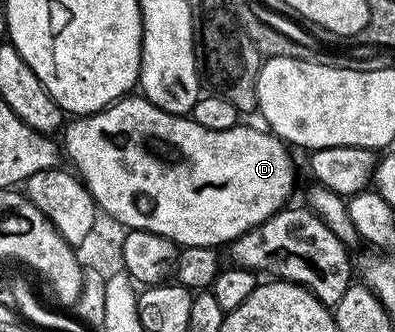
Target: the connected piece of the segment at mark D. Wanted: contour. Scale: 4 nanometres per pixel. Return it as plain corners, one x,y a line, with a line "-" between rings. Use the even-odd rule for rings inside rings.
129,94
101,112
69,119
62,132
62,152
67,163
69,160
73,164
75,175
90,190
97,209
125,224
125,229
153,232
173,240
180,248
216,248
231,244
246,230
280,211
291,201
288,199
296,184
289,145
263,127
244,127
206,130
206,126
198,126
188,116
175,116
154,106
143,94

